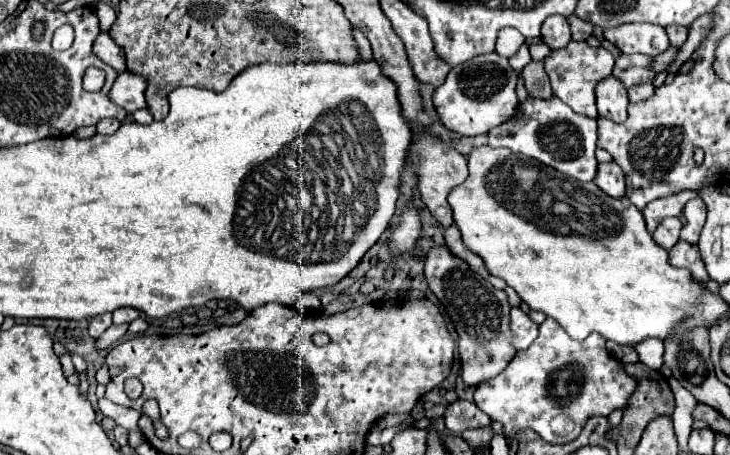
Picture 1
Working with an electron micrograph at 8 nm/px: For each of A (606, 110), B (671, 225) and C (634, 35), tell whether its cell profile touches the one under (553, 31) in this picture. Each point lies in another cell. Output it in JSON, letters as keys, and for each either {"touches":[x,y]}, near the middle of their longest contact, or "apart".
{"A":"apart","B":"apart","C":"apart"}

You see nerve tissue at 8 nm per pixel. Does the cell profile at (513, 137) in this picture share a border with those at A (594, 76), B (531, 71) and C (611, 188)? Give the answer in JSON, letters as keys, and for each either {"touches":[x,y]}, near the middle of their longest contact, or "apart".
{"A":{"touches":[572,108]},"B":{"touches":[541,98]},"C":{"touches":[595,172]}}

